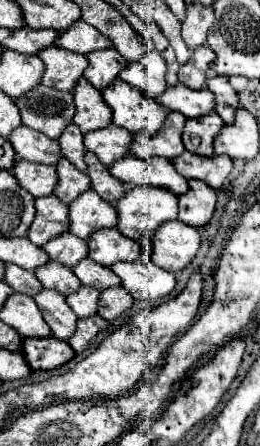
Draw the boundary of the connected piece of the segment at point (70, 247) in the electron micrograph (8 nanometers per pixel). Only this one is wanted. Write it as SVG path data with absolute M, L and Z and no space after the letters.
M64 233L64 235L58 235L56 239L48 241L44 247L42 247L48 257L52 261L58 261L66 267L74 267L80 259L86 259L88 257L88 243L84 243L82 239L70 235L70 233Z

